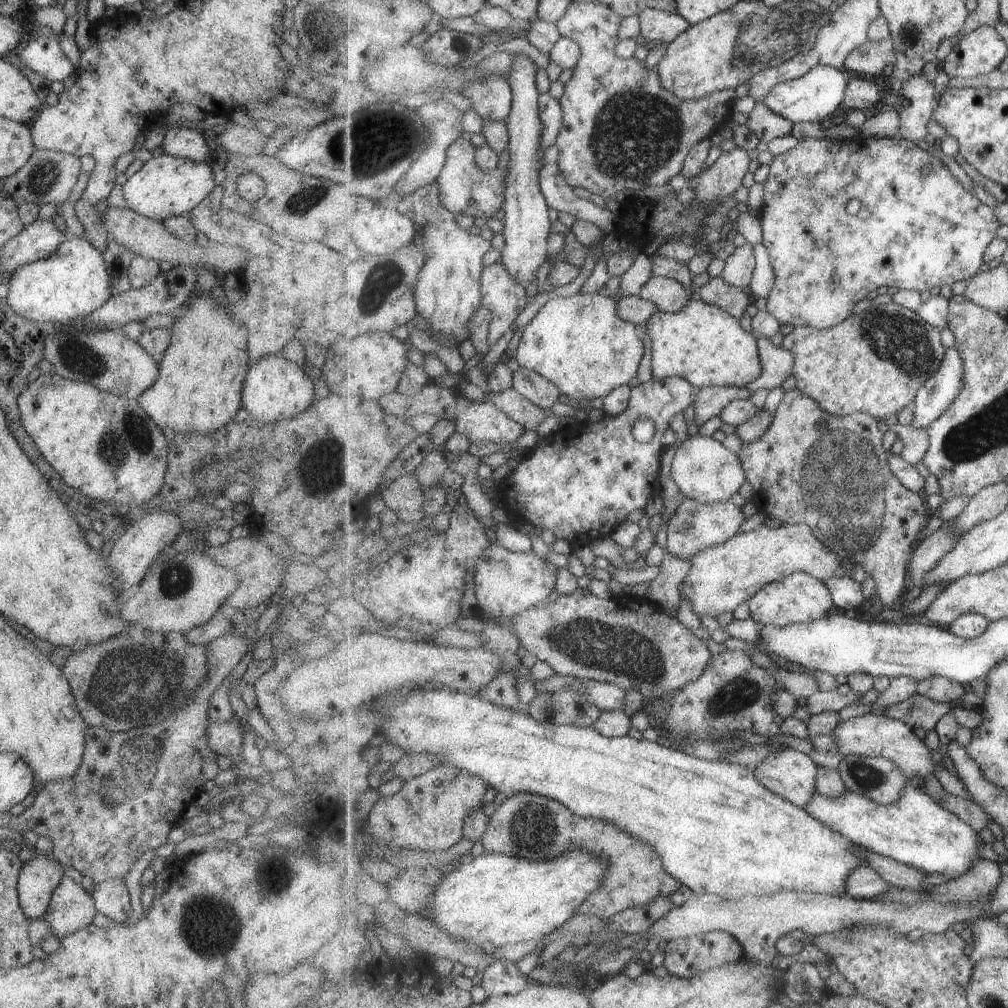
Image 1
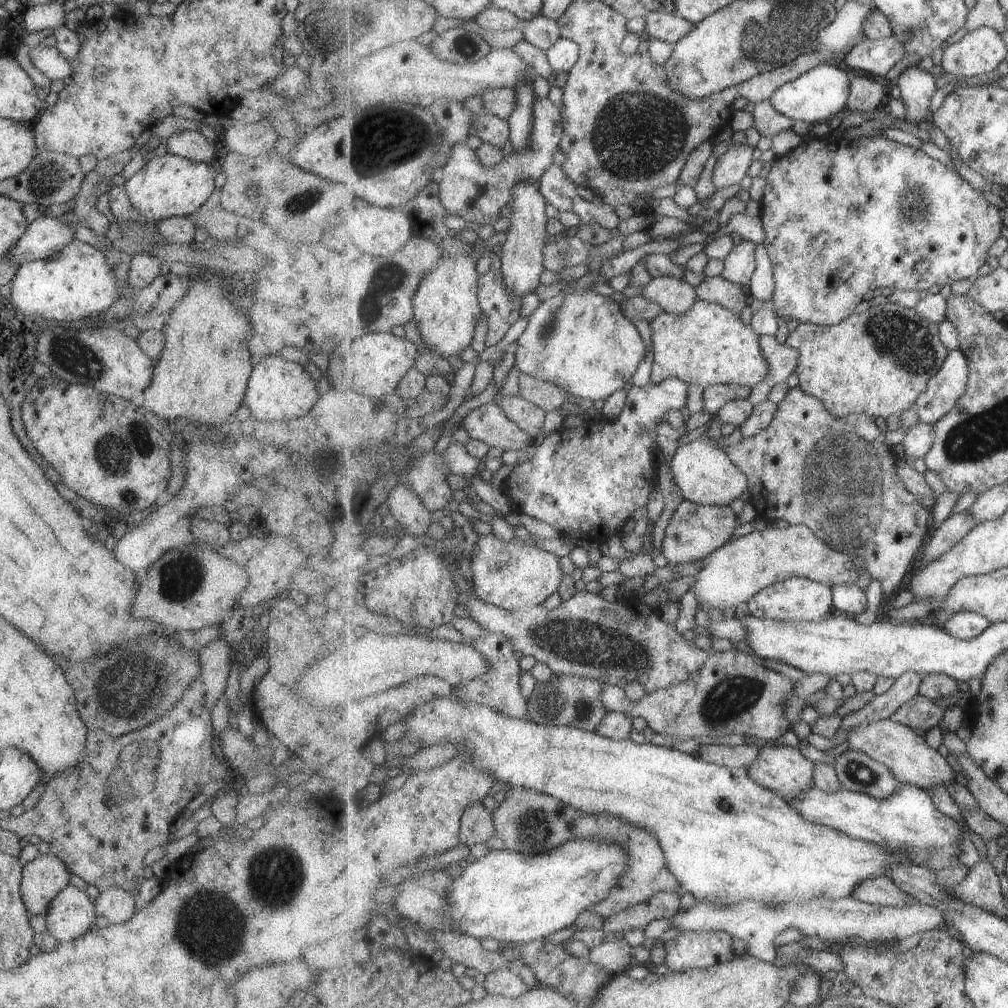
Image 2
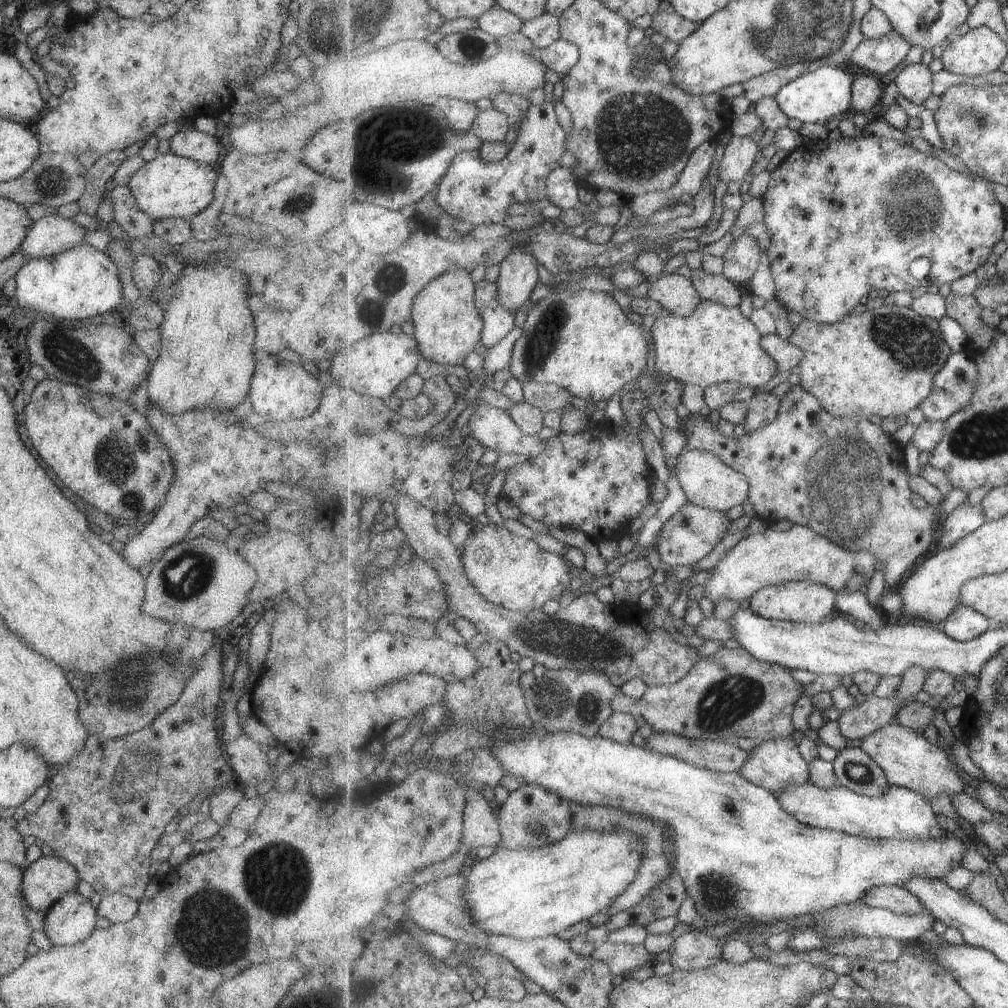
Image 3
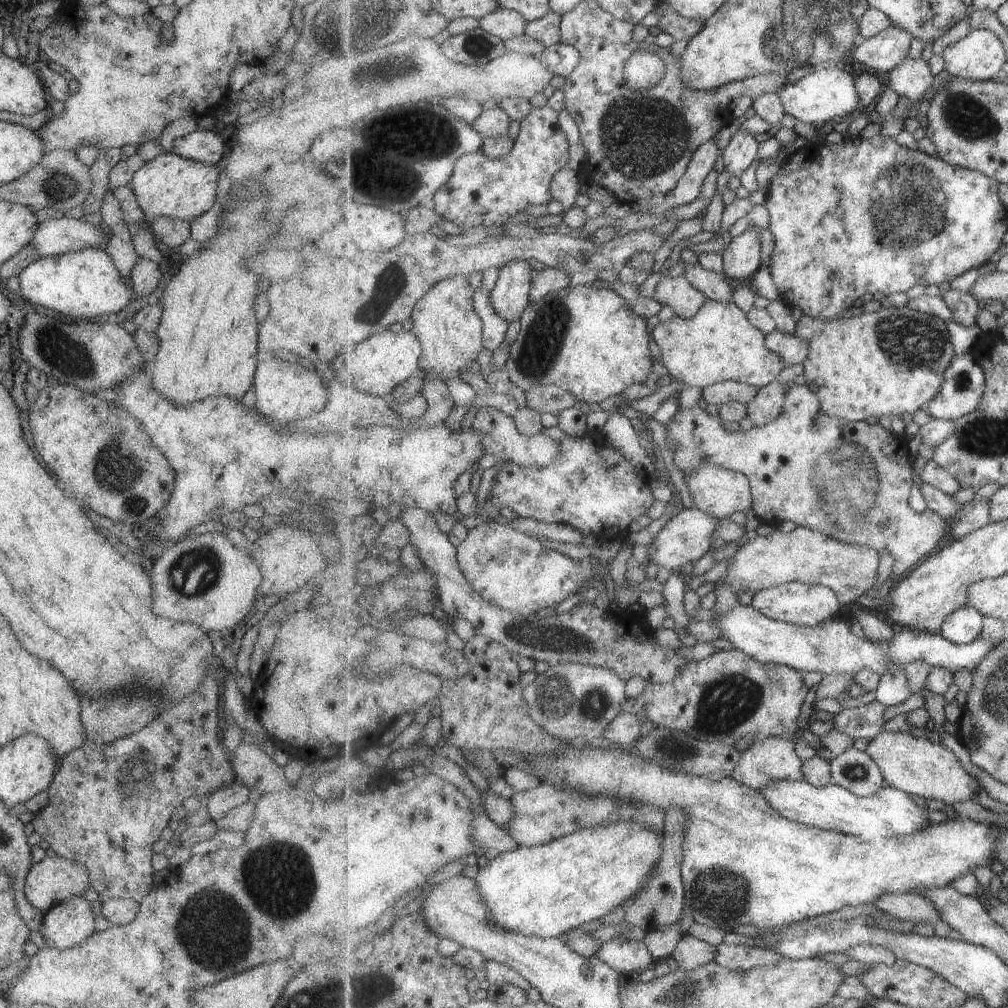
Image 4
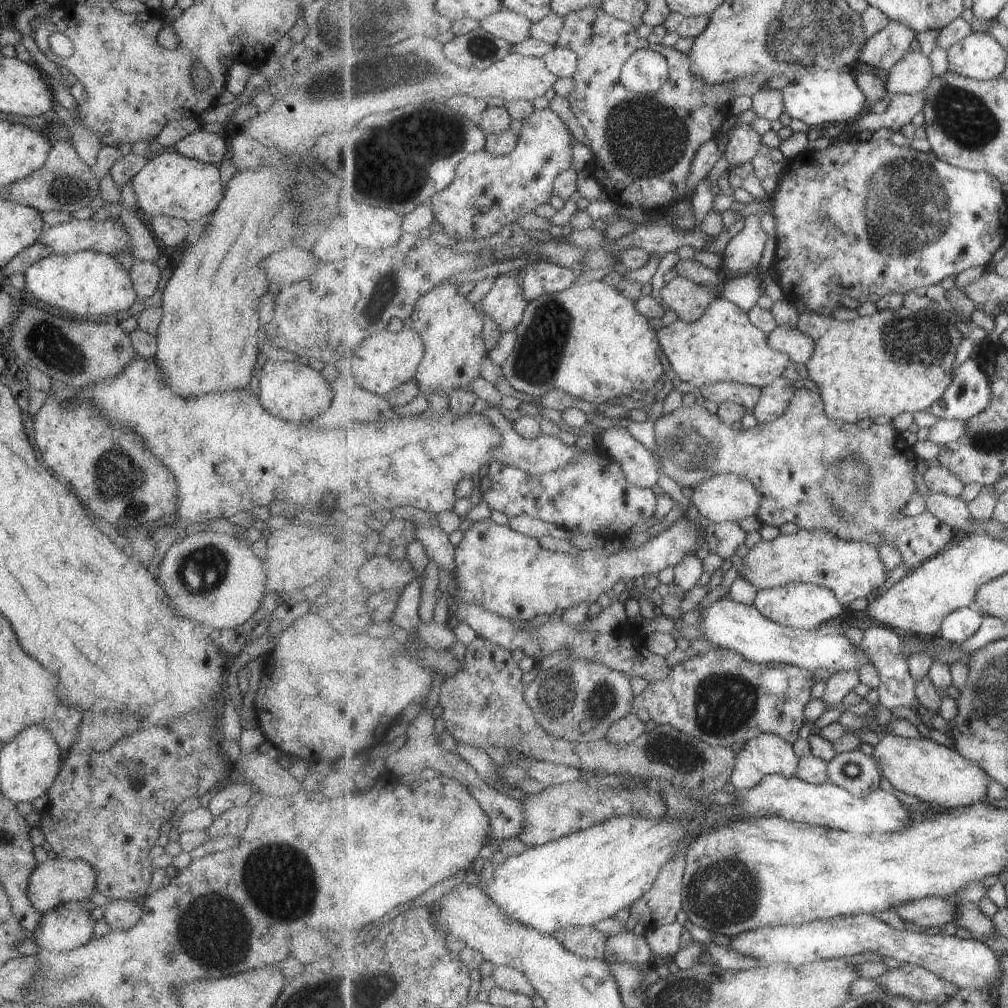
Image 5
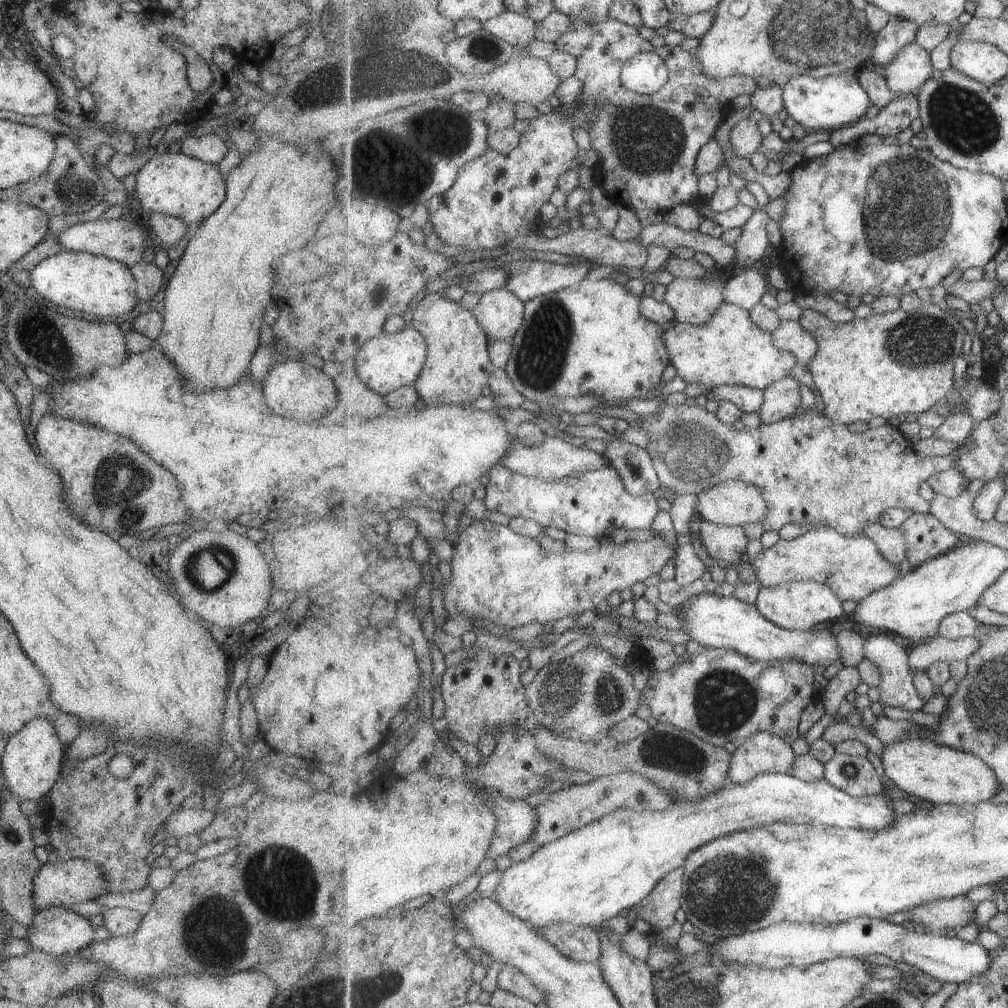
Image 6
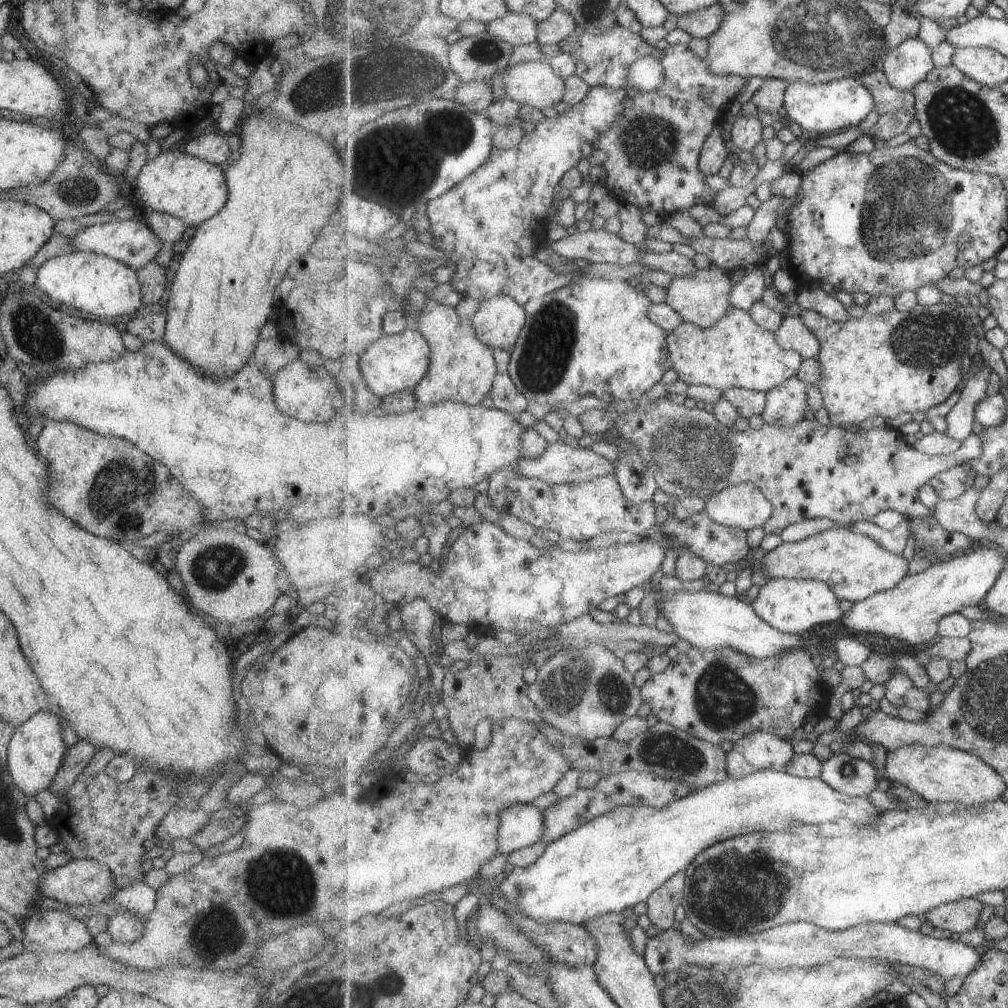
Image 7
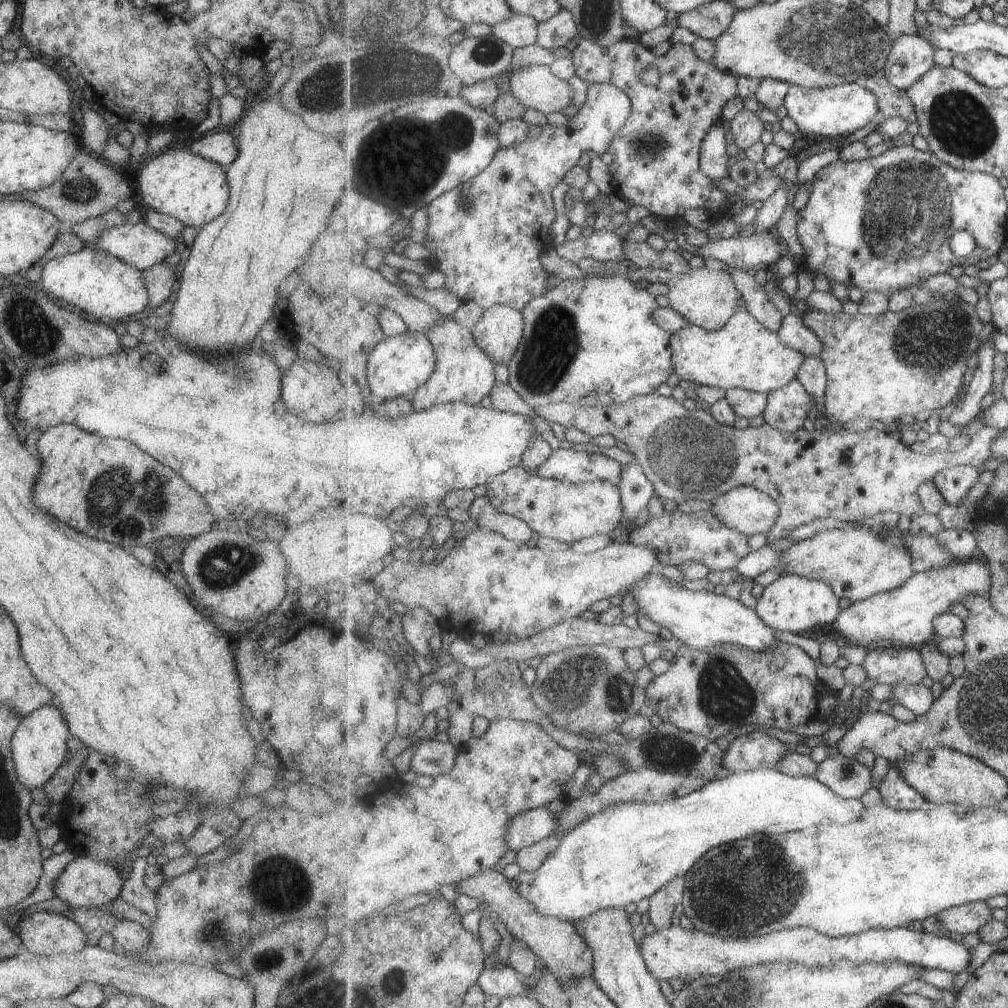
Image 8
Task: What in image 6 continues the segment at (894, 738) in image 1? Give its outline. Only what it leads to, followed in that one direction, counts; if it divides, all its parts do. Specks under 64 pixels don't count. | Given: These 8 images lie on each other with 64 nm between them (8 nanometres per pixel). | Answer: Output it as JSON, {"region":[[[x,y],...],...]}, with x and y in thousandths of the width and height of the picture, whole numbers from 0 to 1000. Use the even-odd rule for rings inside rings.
{"region":[[[918,733],[892,734],[878,738],[874,752],[877,768],[901,789],[930,799],[967,799],[983,794],[992,785],[987,765],[967,748]]]}

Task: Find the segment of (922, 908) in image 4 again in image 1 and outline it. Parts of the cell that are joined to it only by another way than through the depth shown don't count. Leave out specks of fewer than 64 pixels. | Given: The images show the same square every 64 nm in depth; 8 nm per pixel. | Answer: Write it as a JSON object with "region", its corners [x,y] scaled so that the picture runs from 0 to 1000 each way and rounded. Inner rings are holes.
{"region":[[[850,860],[839,875],[840,887],[854,893],[868,894],[884,883],[884,878],[866,861]]]}

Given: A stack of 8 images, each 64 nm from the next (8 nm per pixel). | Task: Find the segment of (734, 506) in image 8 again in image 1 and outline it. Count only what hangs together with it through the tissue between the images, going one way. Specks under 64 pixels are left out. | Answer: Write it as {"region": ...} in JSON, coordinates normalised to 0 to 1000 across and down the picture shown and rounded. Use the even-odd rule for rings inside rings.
{"region":[[[694,432],[684,433],[672,444],[669,451],[666,471],[677,490],[694,499],[725,497],[742,476],[736,456],[721,446],[715,438]]]}

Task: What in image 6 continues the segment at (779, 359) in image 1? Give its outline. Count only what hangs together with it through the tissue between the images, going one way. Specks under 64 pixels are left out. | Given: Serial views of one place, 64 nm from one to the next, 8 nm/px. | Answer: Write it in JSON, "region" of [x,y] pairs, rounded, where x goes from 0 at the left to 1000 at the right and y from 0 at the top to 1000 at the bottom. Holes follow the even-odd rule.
{"region":[[[793,318],[776,319],[767,329],[767,335],[773,347],[789,351],[789,355],[798,363],[802,363],[813,348],[813,341],[809,333],[797,325]]]}

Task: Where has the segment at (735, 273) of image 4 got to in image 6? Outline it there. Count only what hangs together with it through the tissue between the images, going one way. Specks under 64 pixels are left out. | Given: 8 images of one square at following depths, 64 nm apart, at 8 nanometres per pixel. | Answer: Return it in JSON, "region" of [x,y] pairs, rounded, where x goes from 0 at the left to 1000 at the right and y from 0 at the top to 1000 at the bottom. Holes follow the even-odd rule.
{"region":[[[751,206],[736,225],[736,233],[728,240],[731,244],[731,264],[739,266],[754,263],[765,247],[761,222],[765,220],[758,206]]]}

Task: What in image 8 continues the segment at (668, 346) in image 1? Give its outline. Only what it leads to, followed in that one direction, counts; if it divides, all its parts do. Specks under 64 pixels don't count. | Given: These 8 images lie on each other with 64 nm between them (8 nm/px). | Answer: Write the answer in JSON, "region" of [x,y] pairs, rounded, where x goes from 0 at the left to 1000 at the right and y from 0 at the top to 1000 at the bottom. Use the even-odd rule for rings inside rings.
{"region":[[[740,307],[727,312],[715,327],[704,328],[686,320],[667,331],[666,343],[674,375],[688,381],[719,386],[722,388],[720,396],[728,403],[729,409],[741,416],[758,411],[762,391],[788,378],[801,354],[778,342],[772,328],[761,325]]]}

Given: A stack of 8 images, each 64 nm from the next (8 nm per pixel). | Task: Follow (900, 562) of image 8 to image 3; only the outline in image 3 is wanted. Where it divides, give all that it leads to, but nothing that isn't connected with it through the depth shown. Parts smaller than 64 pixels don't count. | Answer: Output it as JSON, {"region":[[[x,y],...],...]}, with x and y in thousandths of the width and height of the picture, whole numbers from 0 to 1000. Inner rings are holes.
{"region":[[[761,521],[758,529],[750,529],[741,534],[735,535],[735,538],[728,542],[726,547],[713,557],[707,563],[707,568],[701,577],[697,579],[699,583],[698,590],[707,598],[716,593],[734,595],[745,595],[749,588],[759,582],[767,580],[776,580],[783,576],[803,576],[824,582],[830,588],[837,590],[850,587],[856,579],[861,581],[868,571],[872,558],[868,549],[864,547],[845,547],[836,544],[819,532],[809,528],[803,522],[789,521],[780,527],[769,527],[765,521]]]}

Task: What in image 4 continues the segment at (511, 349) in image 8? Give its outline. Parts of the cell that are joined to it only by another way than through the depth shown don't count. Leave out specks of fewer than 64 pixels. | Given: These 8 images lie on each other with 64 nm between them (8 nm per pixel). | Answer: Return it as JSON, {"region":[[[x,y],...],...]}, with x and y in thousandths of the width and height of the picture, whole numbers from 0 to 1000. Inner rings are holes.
{"region":[[[510,257],[497,266],[486,297],[491,308],[505,319],[515,318],[526,303],[530,270],[521,257]]]}

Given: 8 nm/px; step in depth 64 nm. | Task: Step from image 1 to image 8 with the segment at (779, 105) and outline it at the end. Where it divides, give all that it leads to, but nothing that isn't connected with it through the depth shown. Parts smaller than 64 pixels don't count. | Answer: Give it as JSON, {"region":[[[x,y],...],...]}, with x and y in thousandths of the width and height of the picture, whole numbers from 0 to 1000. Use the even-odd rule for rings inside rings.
{"region":[[[854,81],[838,82],[829,86],[802,88],[786,84],[779,96],[782,115],[793,125],[794,133],[809,133],[813,138],[840,136],[856,127],[873,111],[870,94]]]}

